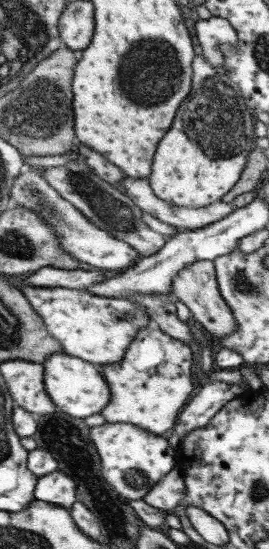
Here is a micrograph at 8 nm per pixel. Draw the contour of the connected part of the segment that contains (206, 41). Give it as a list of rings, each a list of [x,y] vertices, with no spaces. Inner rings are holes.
[[[211,16],[208,19],[199,19],[196,22],[195,28],[202,48],[202,54],[215,67],[223,64],[222,52],[218,49],[220,44],[239,44],[237,30],[232,26],[232,23],[228,19],[219,16]]]

